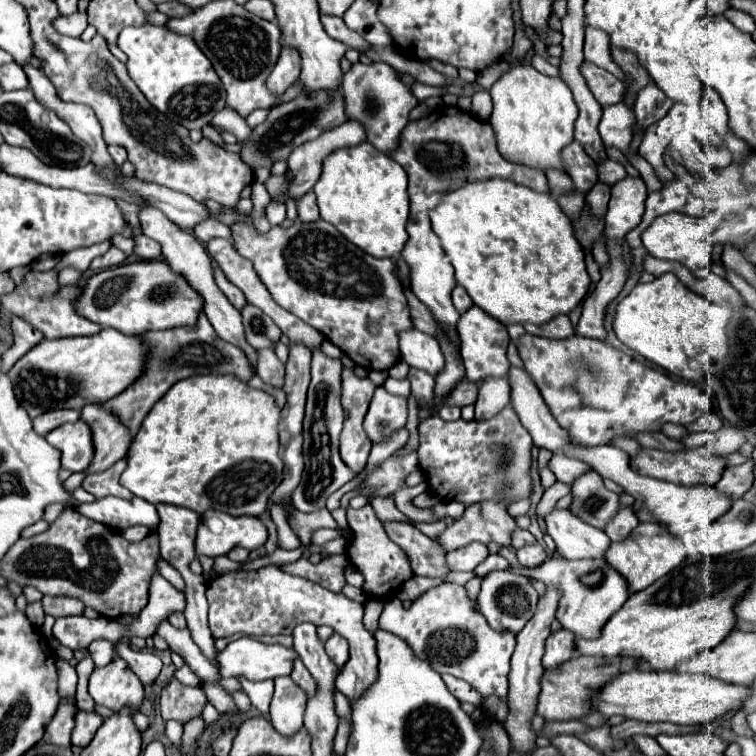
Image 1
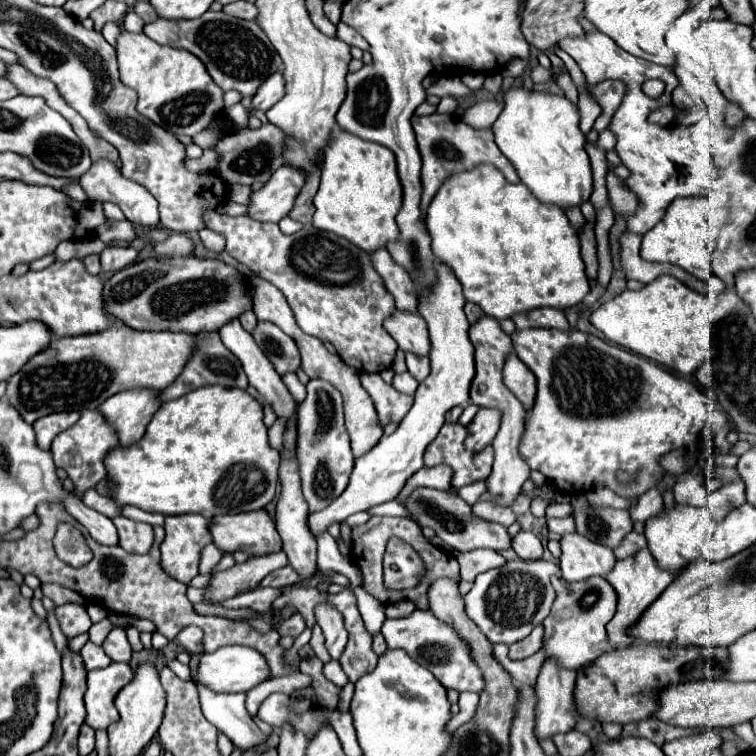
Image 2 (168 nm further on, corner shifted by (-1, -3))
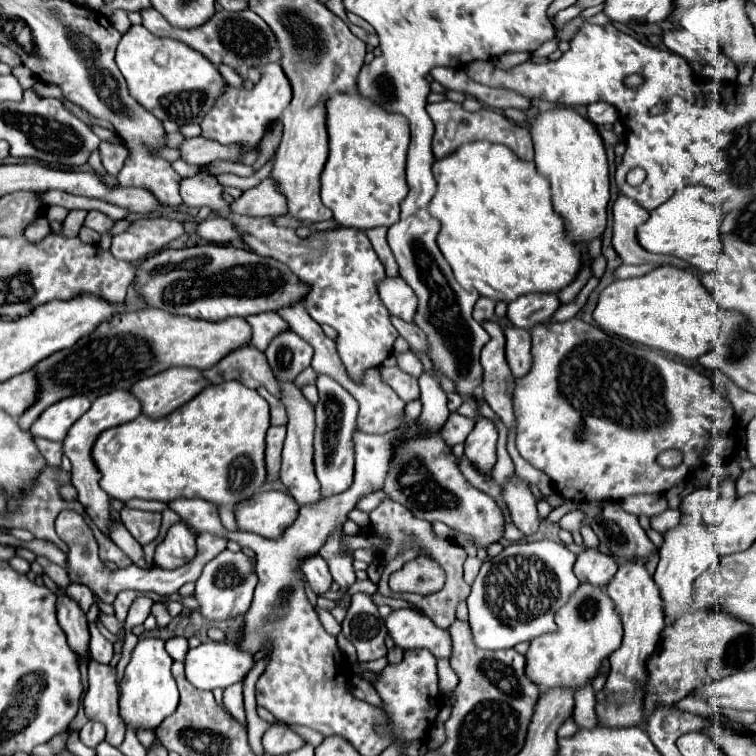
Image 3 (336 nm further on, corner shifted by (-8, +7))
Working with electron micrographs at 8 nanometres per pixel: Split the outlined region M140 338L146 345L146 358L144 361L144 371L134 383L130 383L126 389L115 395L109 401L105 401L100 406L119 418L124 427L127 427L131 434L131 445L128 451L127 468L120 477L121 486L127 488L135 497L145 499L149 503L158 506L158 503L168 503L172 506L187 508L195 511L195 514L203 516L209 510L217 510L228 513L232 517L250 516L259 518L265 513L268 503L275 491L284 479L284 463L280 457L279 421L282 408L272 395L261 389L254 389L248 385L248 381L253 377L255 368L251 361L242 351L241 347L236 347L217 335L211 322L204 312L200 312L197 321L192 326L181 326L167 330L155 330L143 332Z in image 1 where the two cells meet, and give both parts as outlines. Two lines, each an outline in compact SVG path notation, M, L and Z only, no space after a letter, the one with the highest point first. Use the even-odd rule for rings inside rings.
M204 312L199 313L197 321L192 326L143 332L140 338L146 345L143 374L140 374L136 382L130 383L122 393L100 404L105 411L121 420L132 440L137 436L143 418L146 418L155 403L181 379L203 374L230 374L243 382L248 382L255 373L255 368L245 351L219 338Z
M203 374L186 379L181 379L175 385L172 385L167 394L163 395L159 402L155 403L151 411L147 413L146 418L140 425L137 436L132 440L128 451L127 468L120 477L121 486L127 488L135 497L145 499L149 503L158 506L158 503L168 503L172 506L187 508L195 511L195 514L203 516L209 510L217 510L222 513L228 513L232 517L250 516L259 518L265 513L268 503L275 491L284 479L284 463L280 457L280 438L279 421L282 408L272 395L261 389L251 388L247 382L236 378L235 375L225 374Z

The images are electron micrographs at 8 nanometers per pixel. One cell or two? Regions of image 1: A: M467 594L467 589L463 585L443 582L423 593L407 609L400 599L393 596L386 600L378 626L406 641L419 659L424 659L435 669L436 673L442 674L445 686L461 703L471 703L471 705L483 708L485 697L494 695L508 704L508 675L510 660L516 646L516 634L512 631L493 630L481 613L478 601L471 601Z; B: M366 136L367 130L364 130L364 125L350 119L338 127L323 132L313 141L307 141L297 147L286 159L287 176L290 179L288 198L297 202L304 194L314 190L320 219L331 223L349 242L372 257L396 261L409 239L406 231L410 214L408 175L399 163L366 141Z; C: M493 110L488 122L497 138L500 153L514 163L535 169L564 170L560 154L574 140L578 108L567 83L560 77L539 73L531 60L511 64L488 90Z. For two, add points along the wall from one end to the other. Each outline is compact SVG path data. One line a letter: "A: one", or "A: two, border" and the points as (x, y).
A: two, border (442, 674), (447, 673), (465, 680), (485, 696)
B: two, border (365, 141), (335, 150), (322, 163), (320, 177), (314, 184), (314, 189)
C: one

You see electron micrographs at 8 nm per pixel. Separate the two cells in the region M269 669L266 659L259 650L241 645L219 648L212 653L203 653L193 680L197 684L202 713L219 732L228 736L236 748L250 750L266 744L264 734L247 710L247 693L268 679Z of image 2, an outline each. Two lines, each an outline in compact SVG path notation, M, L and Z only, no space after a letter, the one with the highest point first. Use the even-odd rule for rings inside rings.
M230 645L212 653L201 654L193 680L196 684L217 693L248 693L250 689L264 683L268 675L268 663L259 650L248 646Z
M197 684L202 713L236 748L250 750L266 744L264 734L247 710L247 693L217 693Z

